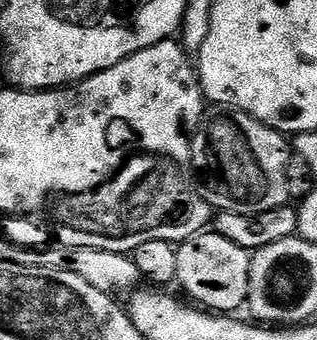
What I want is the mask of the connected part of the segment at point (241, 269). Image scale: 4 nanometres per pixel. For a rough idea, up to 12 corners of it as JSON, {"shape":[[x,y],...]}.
{"shape":[[218,234],[178,246],[176,282],[206,310],[246,304],[250,252]]}

